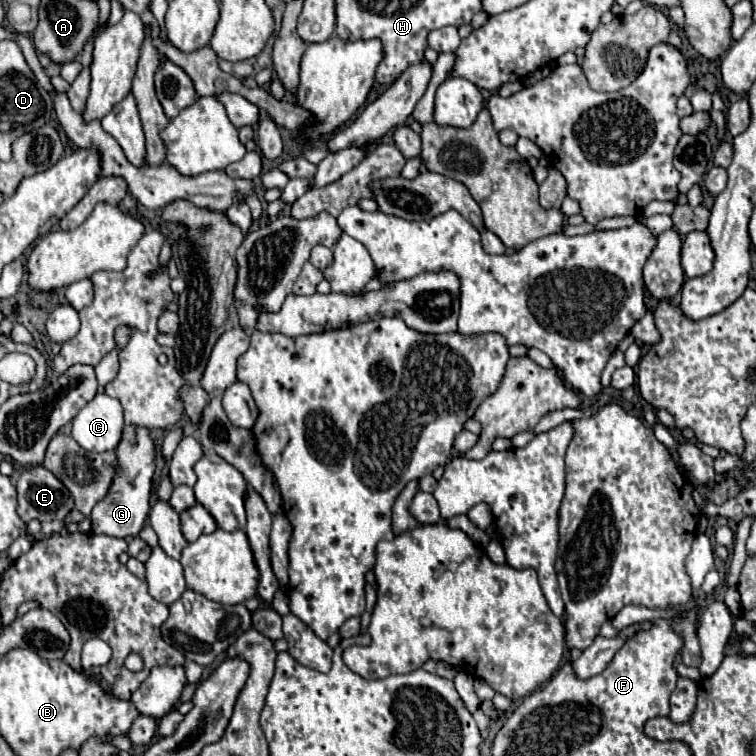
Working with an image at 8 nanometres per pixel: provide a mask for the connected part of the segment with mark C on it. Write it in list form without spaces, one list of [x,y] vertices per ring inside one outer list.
[[[99,392],[73,418],[73,438],[89,452],[113,450],[123,432],[123,408],[119,400]]]

